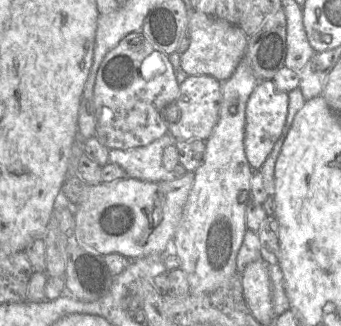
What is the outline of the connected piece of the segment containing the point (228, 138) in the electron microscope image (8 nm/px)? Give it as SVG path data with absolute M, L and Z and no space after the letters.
M243 57L231 77L222 83L220 116L206 141L204 161L195 171L195 181L176 230L175 253L180 259L180 269L186 273L192 294L212 292L225 285L237 273L237 255L247 231L246 211L252 202L251 180L255 173L247 161L244 147L246 106L258 82Z

